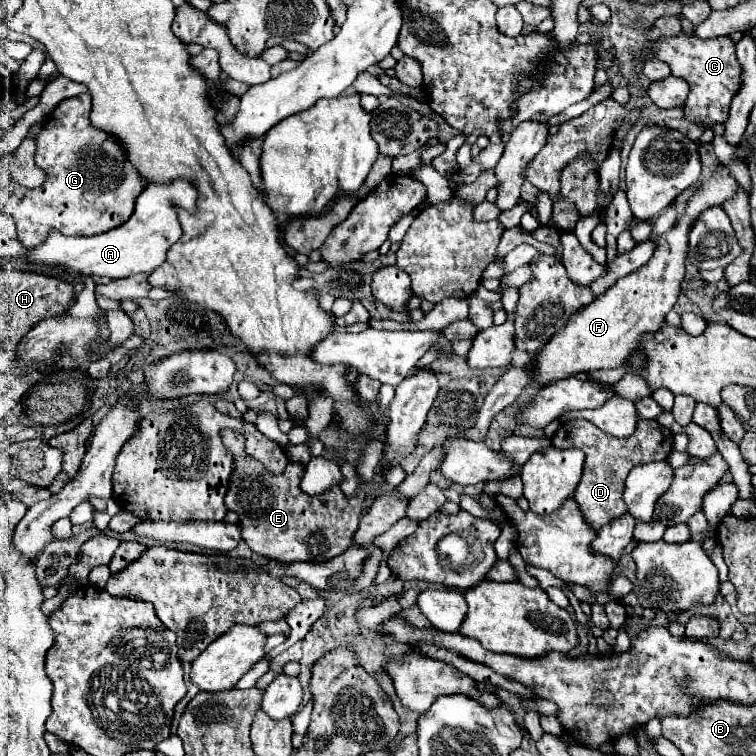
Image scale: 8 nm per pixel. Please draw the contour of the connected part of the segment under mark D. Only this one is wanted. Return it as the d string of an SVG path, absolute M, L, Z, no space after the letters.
M569 420L561 424L551 442L559 448L581 448L585 452L585 468L583 478L575 490L575 500L589 524L599 530L607 522L623 516L627 512L627 504L623 502L623 484L629 472L647 462L665 460L673 446L673 432L661 426L657 420L639 420L637 430L629 438L615 438L601 432L597 426L587 420Z

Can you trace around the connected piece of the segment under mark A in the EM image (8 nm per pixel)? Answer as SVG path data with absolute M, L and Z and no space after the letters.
M175 180L171 184L149 184L135 200L135 210L131 218L117 226L115 230L91 236L91 238L71 238L57 230L51 230L47 240L25 252L25 260L37 268L45 270L65 270L83 276L107 276L107 278L127 278L135 274L149 274L163 264L165 252L181 236L181 224L177 220L175 206L195 212L197 190L187 180Z

